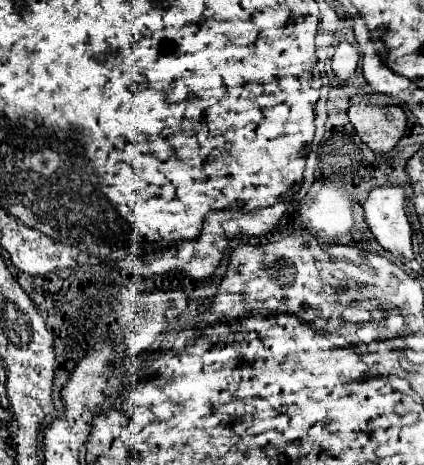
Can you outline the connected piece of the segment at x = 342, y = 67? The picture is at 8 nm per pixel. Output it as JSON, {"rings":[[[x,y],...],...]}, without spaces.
{"rings":[[[342,40],[340,46],[336,48],[336,54],[334,54],[334,60],[332,60],[332,70],[338,78],[348,80],[354,74],[356,66],[358,66],[358,60],[360,60],[360,56],[356,52],[356,46]]]}

